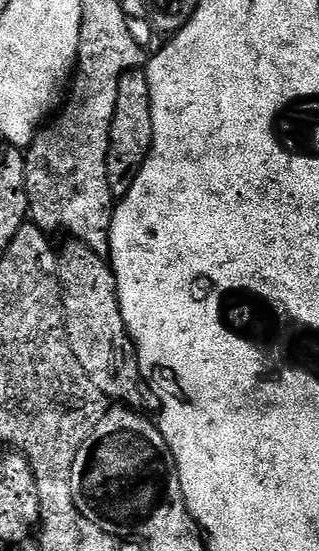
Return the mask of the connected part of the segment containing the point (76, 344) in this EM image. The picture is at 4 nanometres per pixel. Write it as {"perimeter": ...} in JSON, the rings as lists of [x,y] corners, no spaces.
{"perimeter":[[[67,239],[65,243],[58,252],[58,281],[62,284],[62,305],[72,354],[80,358],[84,374],[96,382],[96,390],[103,392],[107,401],[135,410],[157,409],[158,399],[140,370],[138,351],[120,310],[118,283],[109,259],[79,240]]]}

